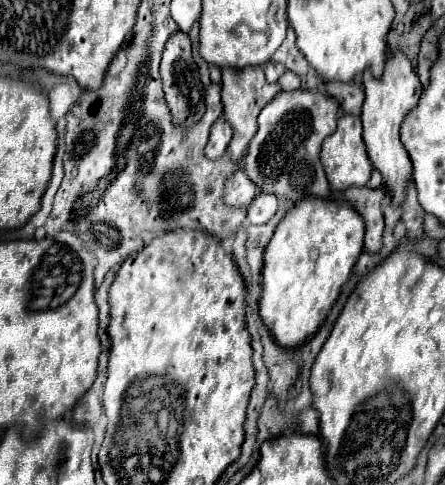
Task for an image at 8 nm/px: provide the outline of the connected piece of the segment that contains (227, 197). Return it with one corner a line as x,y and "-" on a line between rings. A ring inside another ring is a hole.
242,168
236,170
224,184
224,204
230,208
238,206
246,208
254,200
254,196
256,196
256,186

